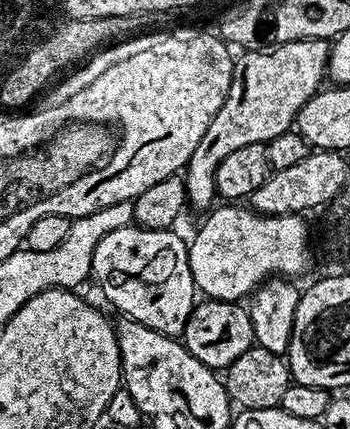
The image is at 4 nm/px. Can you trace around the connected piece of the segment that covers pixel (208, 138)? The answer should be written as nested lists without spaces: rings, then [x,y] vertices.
[[[311,38],[297,42],[281,42],[279,46],[241,53],[232,67],[230,88],[222,108],[210,120],[206,136],[198,140],[194,156],[190,156],[182,177],[189,203],[207,211],[216,193],[216,166],[230,156],[230,152],[245,144],[267,144],[274,136],[282,136],[293,129],[300,109],[321,89],[330,61],[330,46],[325,39]]]

